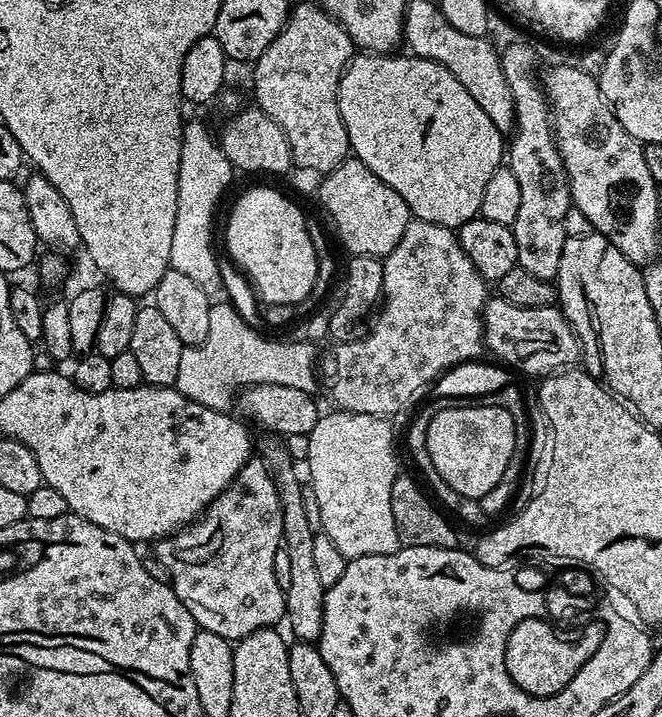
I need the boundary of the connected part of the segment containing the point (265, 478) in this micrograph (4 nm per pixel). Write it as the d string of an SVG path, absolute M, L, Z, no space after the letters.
M253 458L245 462L240 473L233 478L231 486L206 509L203 516L193 520L191 524L181 528L180 531L165 536L162 540L155 541L154 548L156 548L157 562L168 571L169 577L167 576L167 579L172 585L174 594L178 594L182 606L186 606L186 610L190 610L190 614L195 618L197 625L205 632L218 634L222 638L229 640L229 642L235 642L263 628L279 625L279 620L281 623L285 619L284 589L278 586L278 578L274 578L274 554L278 554L283 539L282 502L278 498L278 490L272 472L263 460Z

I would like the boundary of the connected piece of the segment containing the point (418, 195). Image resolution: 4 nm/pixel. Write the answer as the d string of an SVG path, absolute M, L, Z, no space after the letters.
M356 54L344 69L340 80L340 113L346 126L348 147L355 159L361 160L406 202L415 219L459 230L466 222L479 217L486 182L490 182L494 170L502 167L506 156L505 137L446 66L421 56L400 55Z

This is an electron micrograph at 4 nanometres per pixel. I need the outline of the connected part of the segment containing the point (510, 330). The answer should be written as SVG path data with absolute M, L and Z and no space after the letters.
M499 298L489 299L484 305L484 347L490 353L493 352L495 359L501 365L507 366L509 369L517 368L520 372L525 372L528 376L536 376L535 378L543 378L553 375L561 370L567 369L569 366L577 363L578 357L581 355L580 344L576 341L575 334L568 324L564 313L559 307L549 306L546 308L523 308L522 306L514 306L514 302L506 302Z

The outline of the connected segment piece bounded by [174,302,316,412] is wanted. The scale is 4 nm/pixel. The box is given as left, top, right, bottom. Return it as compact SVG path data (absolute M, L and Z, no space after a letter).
M213 303L206 342L197 348L185 347L178 362L176 391L215 412L228 412L234 404L232 391L253 383L289 386L313 393L316 390L315 347L291 342L283 346L256 333L257 329L250 327L230 303Z

